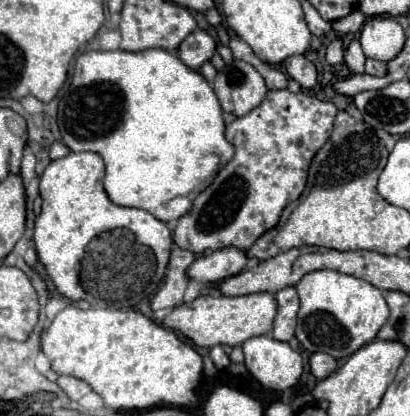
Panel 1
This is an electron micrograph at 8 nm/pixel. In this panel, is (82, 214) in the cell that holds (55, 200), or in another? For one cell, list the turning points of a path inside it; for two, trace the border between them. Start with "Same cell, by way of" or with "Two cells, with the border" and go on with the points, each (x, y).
Same cell, by way of (62, 206)

